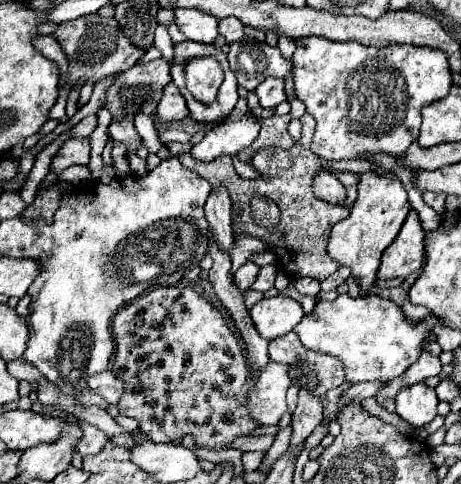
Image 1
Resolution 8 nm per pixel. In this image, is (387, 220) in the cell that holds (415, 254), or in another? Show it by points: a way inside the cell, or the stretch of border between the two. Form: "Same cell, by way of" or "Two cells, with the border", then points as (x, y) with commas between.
Two cells, with the border (378, 278), (383, 251), (397, 237), (412, 208)

